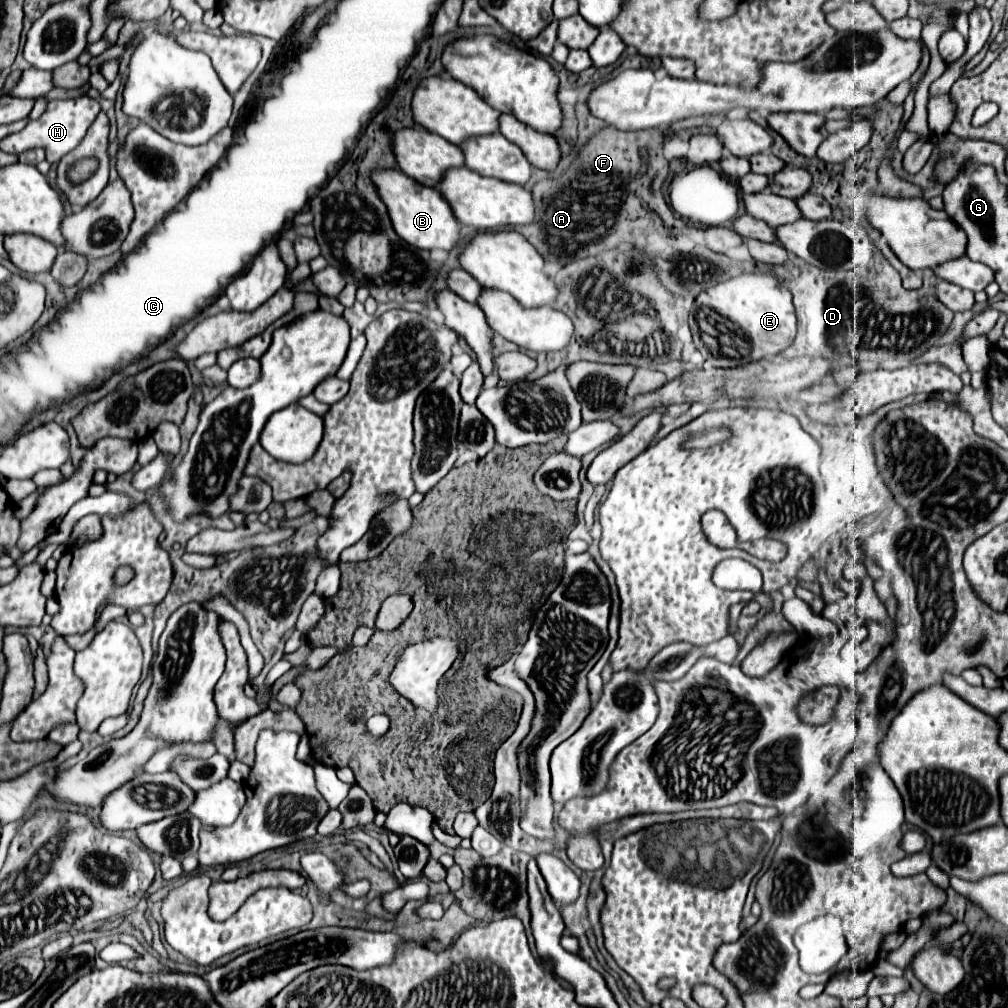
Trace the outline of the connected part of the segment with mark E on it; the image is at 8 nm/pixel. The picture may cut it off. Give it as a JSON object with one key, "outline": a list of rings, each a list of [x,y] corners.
{"outline":[[[740,275],[722,283],[716,283],[712,289],[700,293],[694,301],[696,309],[708,305],[716,309],[720,317],[728,317],[748,341],[752,341],[752,361],[764,359],[766,355],[778,355],[788,349],[796,335],[796,313],[792,305],[790,291],[770,275]]]}

